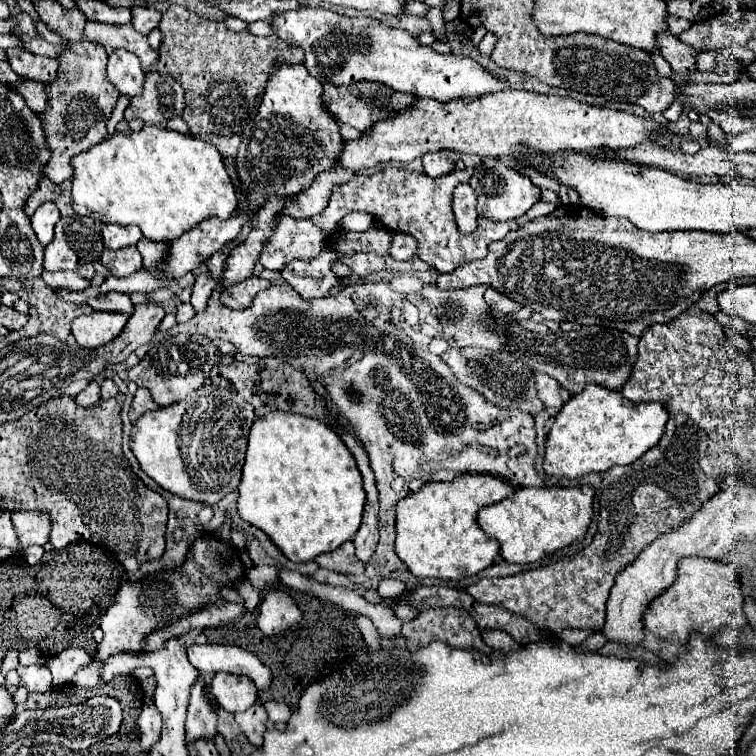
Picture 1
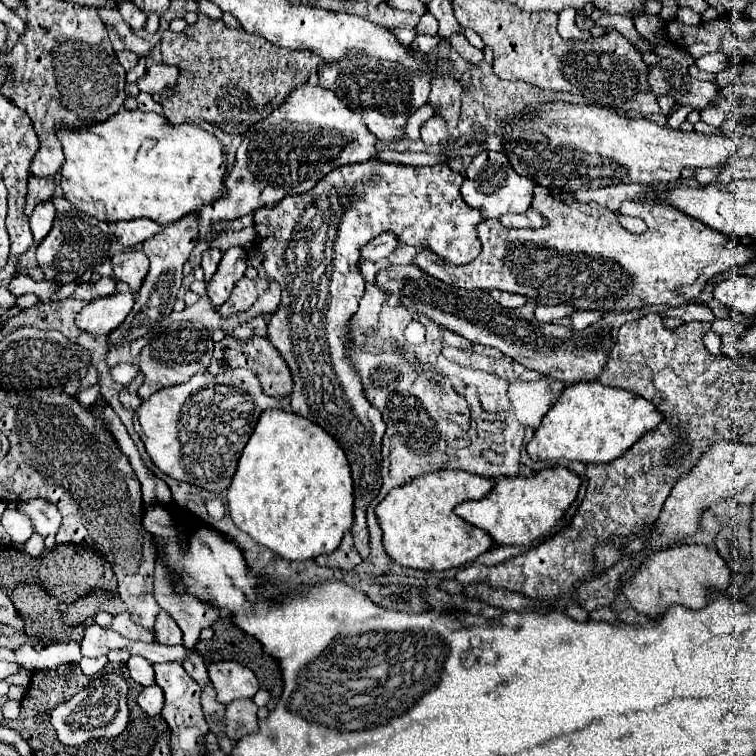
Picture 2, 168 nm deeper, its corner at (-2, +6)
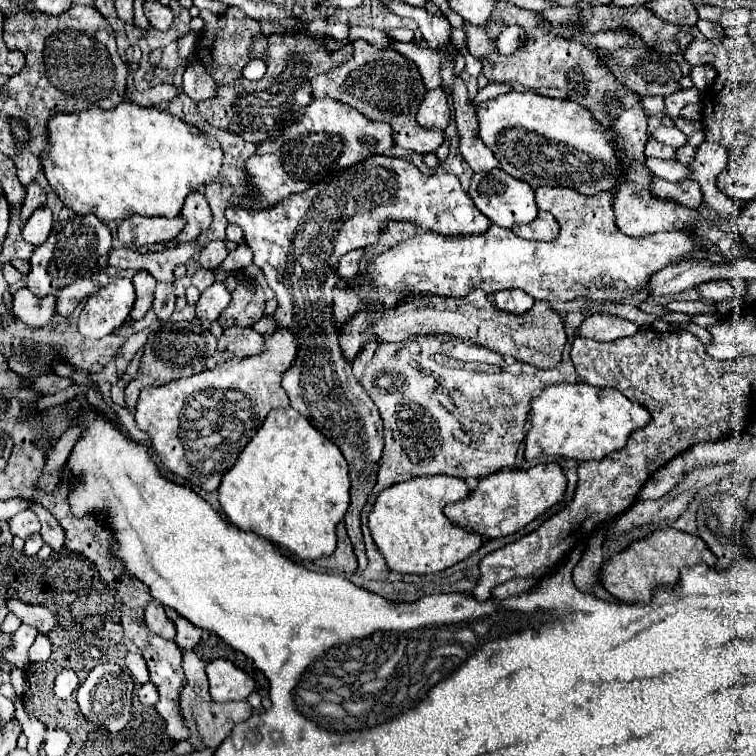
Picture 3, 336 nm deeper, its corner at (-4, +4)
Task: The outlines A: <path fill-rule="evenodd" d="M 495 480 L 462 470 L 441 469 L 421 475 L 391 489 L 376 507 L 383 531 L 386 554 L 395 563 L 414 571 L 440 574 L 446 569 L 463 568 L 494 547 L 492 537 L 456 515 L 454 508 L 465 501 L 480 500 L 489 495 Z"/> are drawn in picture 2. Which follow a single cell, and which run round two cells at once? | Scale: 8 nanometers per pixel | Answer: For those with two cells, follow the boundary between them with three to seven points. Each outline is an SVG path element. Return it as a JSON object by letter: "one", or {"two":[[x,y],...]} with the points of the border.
{"A":"one"}

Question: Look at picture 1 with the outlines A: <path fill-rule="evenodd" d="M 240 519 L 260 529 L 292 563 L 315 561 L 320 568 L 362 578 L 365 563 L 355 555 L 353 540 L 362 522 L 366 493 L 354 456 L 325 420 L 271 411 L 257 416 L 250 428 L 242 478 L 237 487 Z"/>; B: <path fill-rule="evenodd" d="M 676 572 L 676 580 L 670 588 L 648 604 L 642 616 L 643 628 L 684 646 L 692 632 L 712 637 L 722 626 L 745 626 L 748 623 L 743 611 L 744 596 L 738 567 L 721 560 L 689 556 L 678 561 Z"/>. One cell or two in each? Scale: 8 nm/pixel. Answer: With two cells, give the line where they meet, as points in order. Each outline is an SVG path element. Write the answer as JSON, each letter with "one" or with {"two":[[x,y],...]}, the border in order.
{"A":{"two":[[352,540],[346,540],[332,550],[319,554],[313,560]]},"B":"one"}

